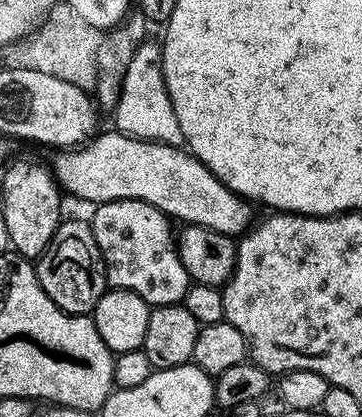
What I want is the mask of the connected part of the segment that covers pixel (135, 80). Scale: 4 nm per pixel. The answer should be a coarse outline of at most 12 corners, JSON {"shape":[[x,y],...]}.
{"shape":[[142,41],[113,117],[128,137],[180,146],[161,45]]}

